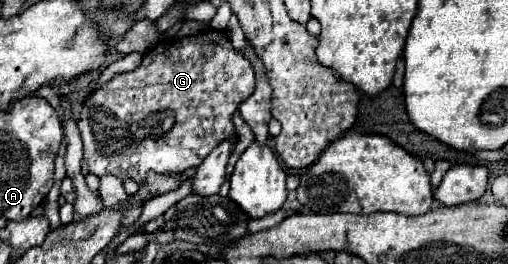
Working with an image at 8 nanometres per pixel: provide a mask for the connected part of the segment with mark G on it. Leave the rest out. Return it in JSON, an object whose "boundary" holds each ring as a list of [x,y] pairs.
{"boundary":[[[209,28],[177,42],[161,42],[153,48],[153,58],[147,54],[139,68],[119,74],[103,88],[87,94],[77,128],[83,138],[83,158],[87,160],[89,172],[99,178],[105,174],[113,174],[119,180],[131,178],[141,186],[149,170],[157,174],[181,174],[189,168],[197,168],[223,140],[231,140],[231,150],[235,148],[237,134],[233,114],[253,90],[255,70],[245,54],[233,48],[227,32]]]}

